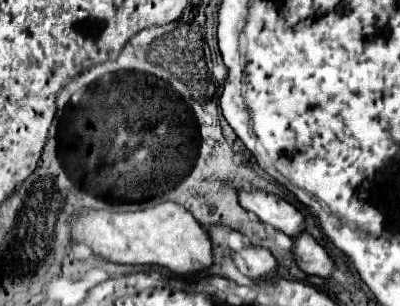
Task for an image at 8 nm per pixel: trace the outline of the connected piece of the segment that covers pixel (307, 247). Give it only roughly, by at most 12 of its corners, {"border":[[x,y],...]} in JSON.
{"border":[[303,232],[295,260],[305,274],[331,278],[335,262]]}

